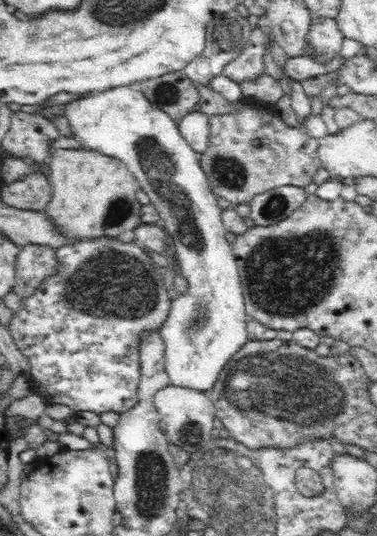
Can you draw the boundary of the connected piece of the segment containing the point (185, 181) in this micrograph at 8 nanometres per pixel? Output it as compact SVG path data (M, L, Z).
M138 87L78 97L64 106L63 116L70 123L72 137L85 149L122 160L160 213L161 224L173 239L173 262L177 274L188 280L188 295L174 301L170 321L165 321L158 331L165 347L165 370L170 384L202 391L212 389L224 366L249 341L246 329L248 315L237 261L230 241L226 240L227 231L221 219L223 210L218 207L219 197L200 165L199 154L181 137L178 123L152 105Z

